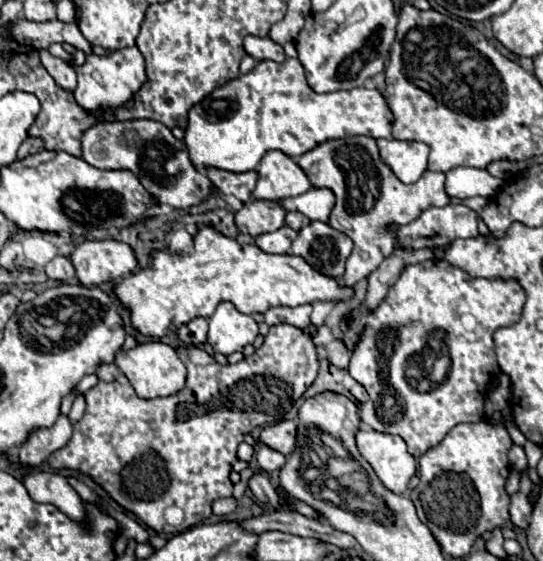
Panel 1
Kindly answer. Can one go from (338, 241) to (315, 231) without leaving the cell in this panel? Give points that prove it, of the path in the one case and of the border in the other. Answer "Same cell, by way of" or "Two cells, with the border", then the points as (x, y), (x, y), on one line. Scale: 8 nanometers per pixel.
Same cell, by way of (328, 231)

